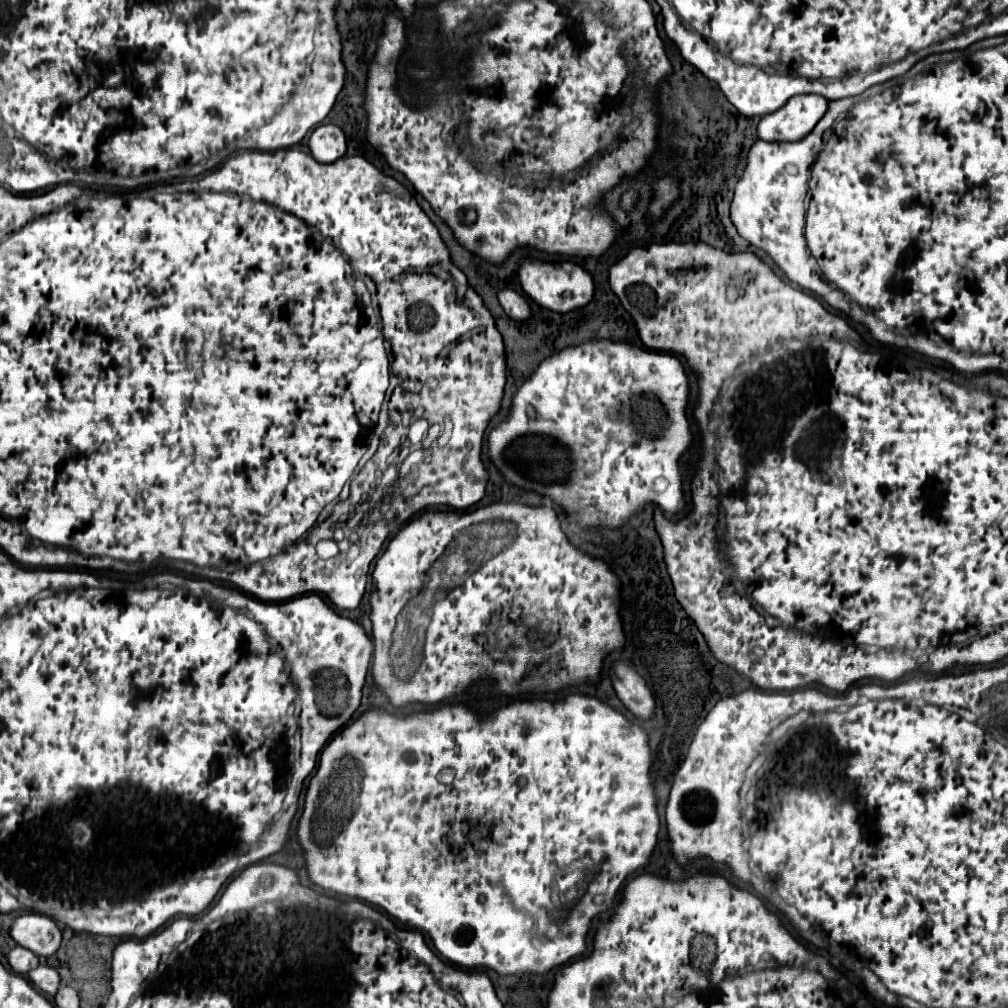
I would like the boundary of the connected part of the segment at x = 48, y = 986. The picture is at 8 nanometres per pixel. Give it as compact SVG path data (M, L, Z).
M40 965L32 973L28 973L28 977L34 983L34 987L40 989L42 993L46 993L46 995L56 995L56 991L60 989L60 975L54 967Z

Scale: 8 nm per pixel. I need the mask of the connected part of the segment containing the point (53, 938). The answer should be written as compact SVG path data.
M24 913L10 927L12 939L38 957L50 957L58 951L62 933L58 925L40 913Z

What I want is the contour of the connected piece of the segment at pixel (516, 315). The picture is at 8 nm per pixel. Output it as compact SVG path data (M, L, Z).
M502 289L498 293L498 301L502 305L502 309L506 311L506 315L510 319L516 319L516 321L524 321L528 319L530 315L530 305L526 303L526 299L522 295L518 295L516 291L512 289Z

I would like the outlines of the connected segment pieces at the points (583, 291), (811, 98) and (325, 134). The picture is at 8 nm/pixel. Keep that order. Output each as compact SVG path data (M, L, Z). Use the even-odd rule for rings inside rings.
M526 259L520 265L520 283L526 295L530 295L532 301L536 301L540 307L556 311L556 313L570 313L574 309L580 309L588 305L594 297L594 279L588 271L584 271L580 265L572 261L560 261L560 263L544 263Z
M796 95L776 113L762 117L758 137L764 141L800 141L824 117L828 103L820 95Z
M318 125L308 139L308 147L316 161L334 163L346 153L344 131L338 125Z

